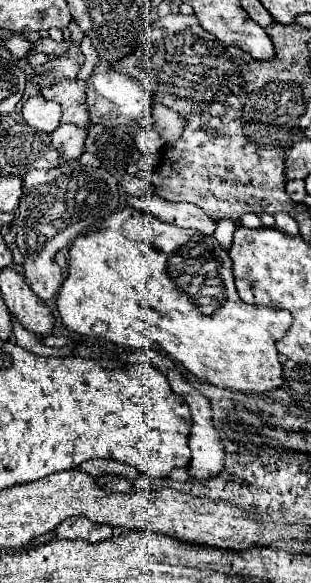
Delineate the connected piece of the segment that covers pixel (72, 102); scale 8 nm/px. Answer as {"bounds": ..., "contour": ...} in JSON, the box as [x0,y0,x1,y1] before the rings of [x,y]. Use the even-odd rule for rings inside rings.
{"bounds":[41,79,91,129],"contour":[[[77,79],[61,81],[59,85],[43,87],[41,95],[45,99],[57,101],[61,105],[61,109],[63,109],[61,121],[63,123],[73,123],[81,129],[87,129],[91,123],[87,117],[87,105],[83,101],[83,83],[85,81],[77,81]]]}

